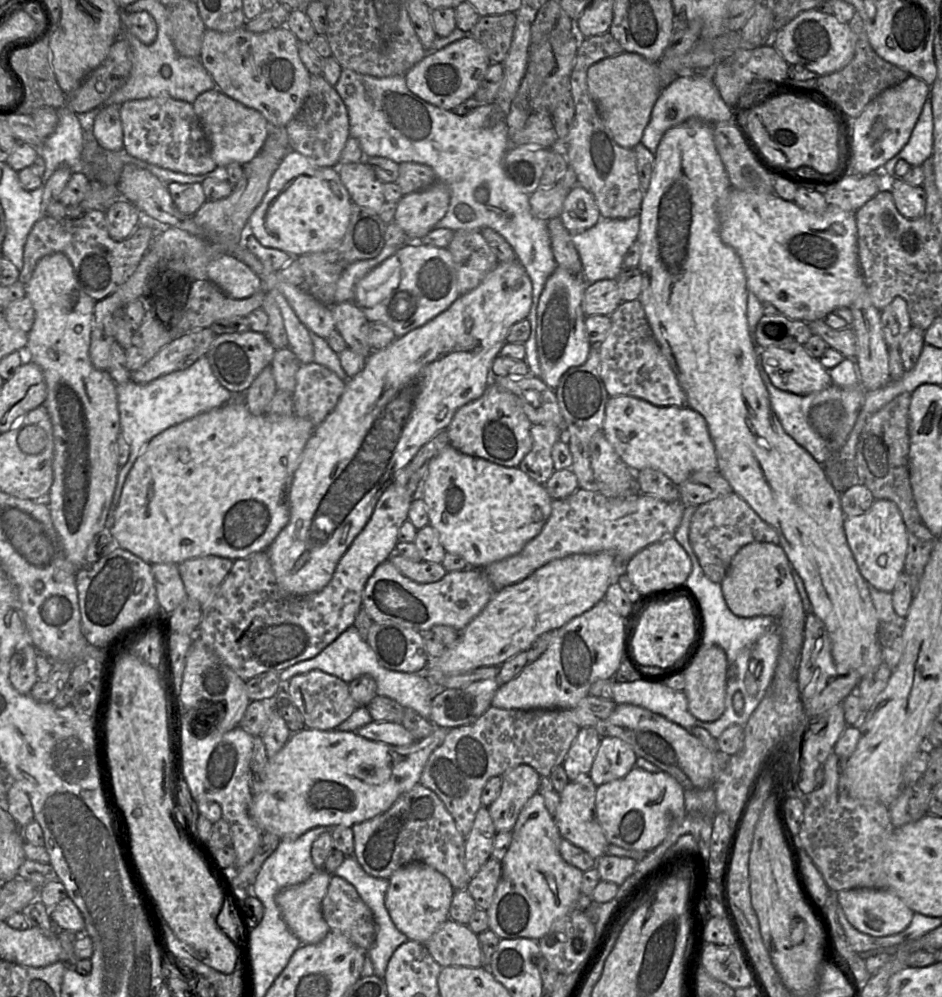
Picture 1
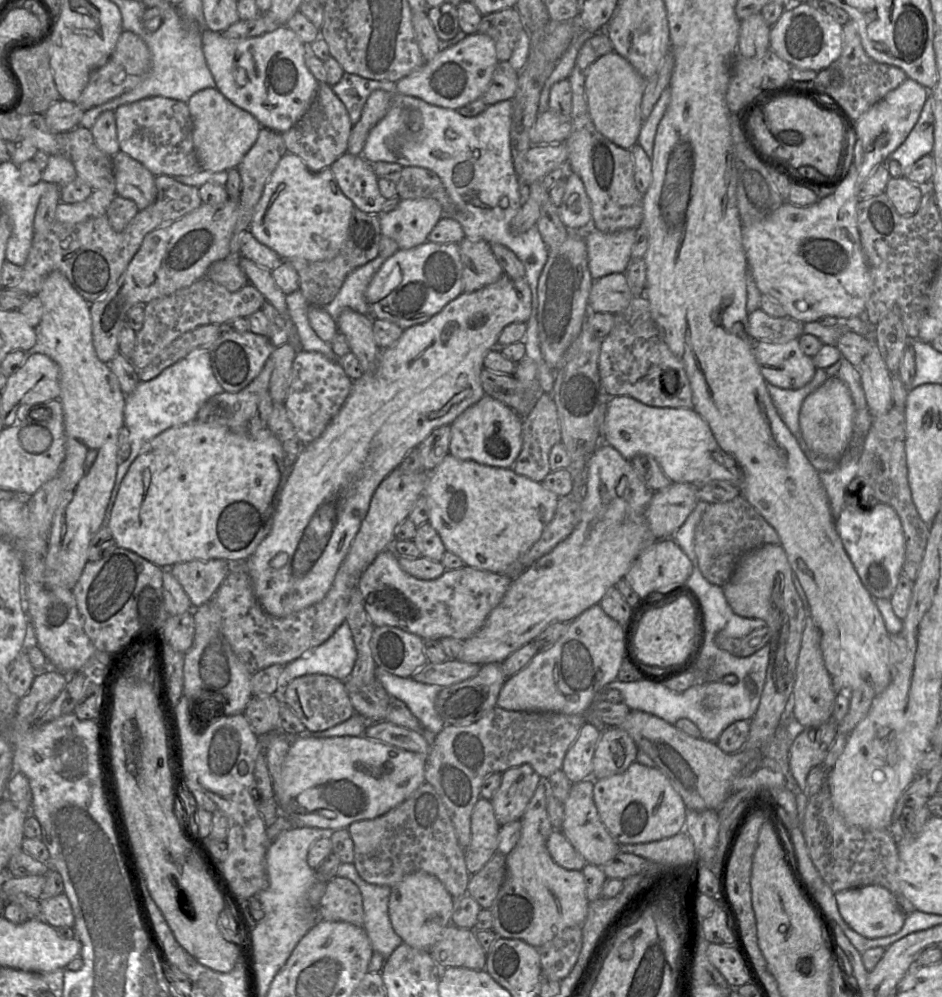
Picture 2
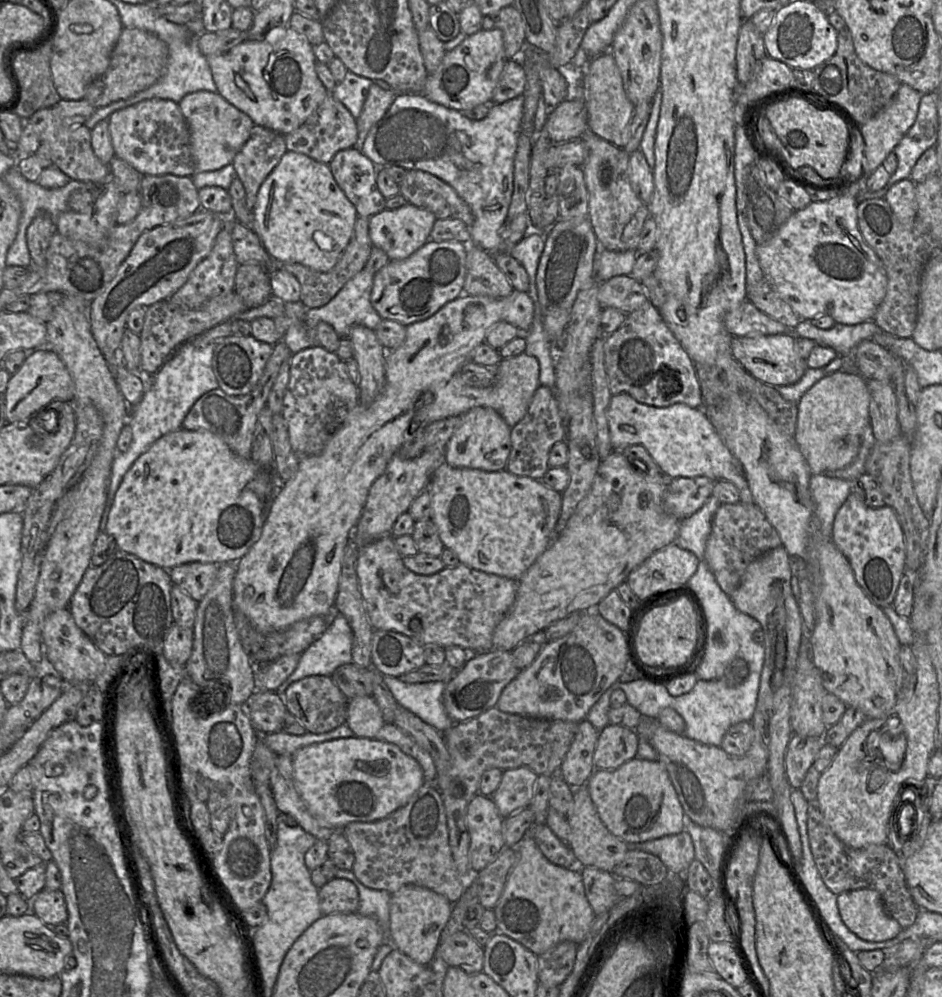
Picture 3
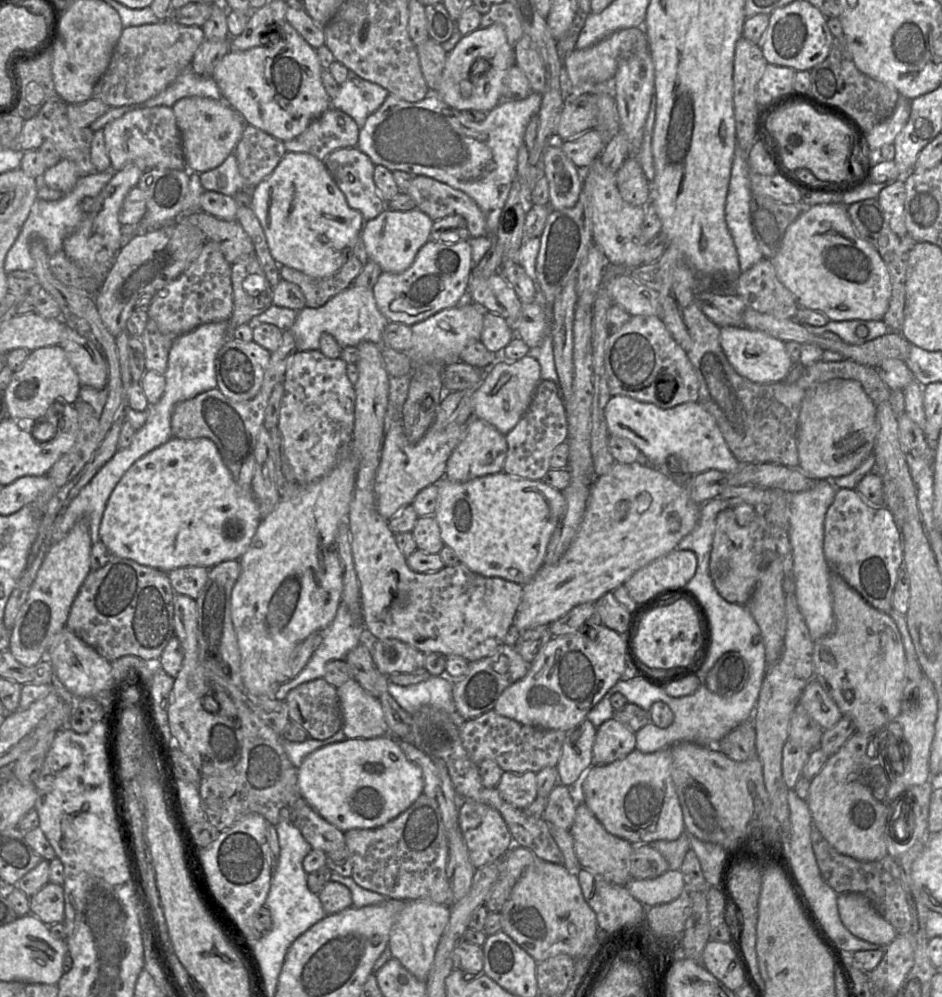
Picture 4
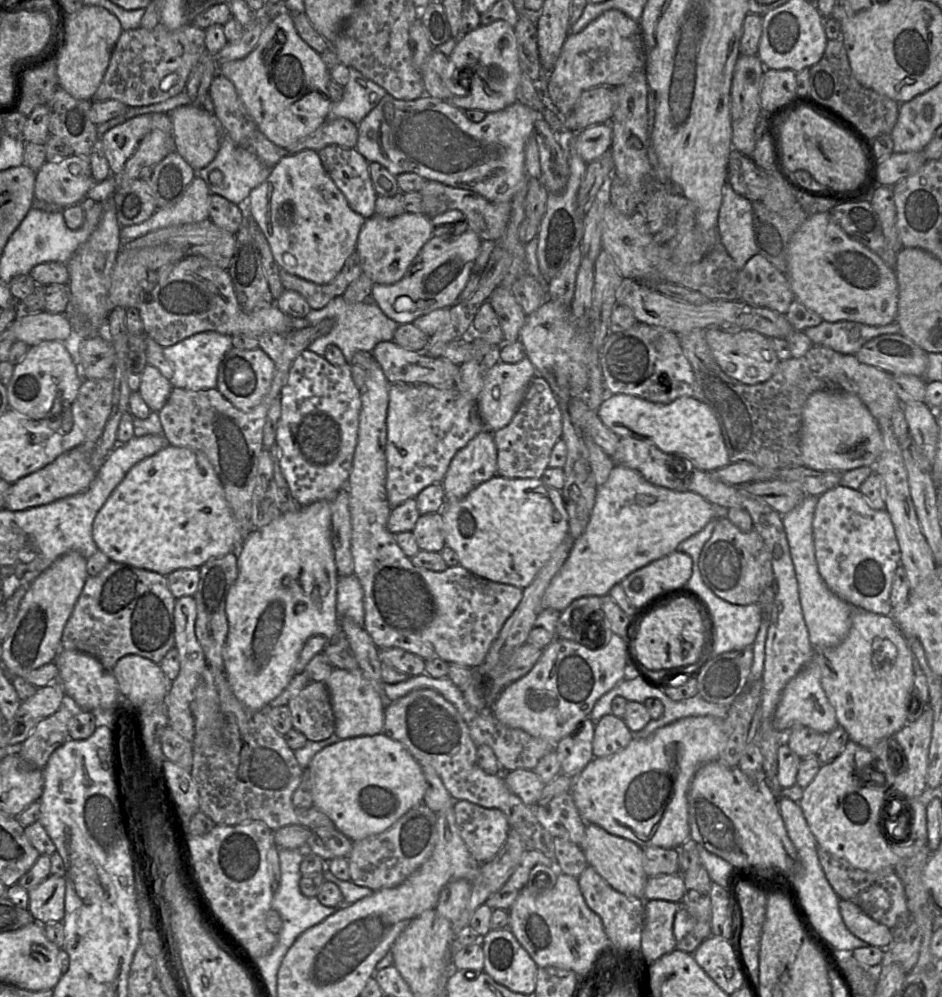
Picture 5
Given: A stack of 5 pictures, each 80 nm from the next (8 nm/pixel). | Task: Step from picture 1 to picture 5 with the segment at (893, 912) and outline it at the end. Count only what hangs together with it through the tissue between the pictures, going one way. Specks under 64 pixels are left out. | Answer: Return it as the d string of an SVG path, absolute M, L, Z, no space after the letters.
M840 899L839 909L846 927L857 938L879 948L893 944L891 929L873 920L853 902Z

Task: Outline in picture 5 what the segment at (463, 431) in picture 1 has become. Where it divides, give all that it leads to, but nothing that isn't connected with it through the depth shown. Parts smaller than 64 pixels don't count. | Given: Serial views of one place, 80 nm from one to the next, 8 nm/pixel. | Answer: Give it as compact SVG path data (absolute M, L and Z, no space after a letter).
M479 432L453 457L443 481L445 501L465 497L497 474L497 447L494 432Z

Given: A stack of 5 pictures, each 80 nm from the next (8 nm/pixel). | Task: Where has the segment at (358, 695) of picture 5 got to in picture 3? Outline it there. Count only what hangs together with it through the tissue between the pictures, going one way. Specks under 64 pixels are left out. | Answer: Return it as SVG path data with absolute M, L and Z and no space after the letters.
M356 696L348 700L345 723L354 736L373 739L377 737L385 721L372 696Z

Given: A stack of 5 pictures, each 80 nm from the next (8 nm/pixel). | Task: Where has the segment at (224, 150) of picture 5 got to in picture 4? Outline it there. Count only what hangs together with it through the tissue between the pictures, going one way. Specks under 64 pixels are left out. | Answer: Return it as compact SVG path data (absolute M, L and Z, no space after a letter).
M234 152L219 167L200 173L199 178L204 190L231 197L247 188L244 178L239 172Z

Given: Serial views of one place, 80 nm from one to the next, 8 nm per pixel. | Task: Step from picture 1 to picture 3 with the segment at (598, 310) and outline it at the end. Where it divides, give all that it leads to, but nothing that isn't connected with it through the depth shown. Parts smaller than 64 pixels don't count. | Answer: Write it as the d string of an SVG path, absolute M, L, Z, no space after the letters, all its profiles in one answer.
M619 275L600 282L598 300L603 308L615 308L628 314L640 308L649 297L641 282L631 275Z

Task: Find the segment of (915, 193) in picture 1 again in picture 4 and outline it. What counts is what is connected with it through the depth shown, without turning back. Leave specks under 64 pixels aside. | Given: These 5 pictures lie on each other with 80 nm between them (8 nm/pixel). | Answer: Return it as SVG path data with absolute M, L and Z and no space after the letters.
M904 178L895 180L891 185L883 188L877 197L879 204L889 215L891 230L899 237L907 235L904 217L905 197Z

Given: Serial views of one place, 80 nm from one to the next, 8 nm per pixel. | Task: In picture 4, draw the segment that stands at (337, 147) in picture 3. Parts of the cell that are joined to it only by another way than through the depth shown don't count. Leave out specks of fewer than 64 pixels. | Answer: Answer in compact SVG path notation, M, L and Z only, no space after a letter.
M330 106L304 132L284 142L284 146L287 152L309 153L323 161L339 148L357 147L359 131L353 118Z

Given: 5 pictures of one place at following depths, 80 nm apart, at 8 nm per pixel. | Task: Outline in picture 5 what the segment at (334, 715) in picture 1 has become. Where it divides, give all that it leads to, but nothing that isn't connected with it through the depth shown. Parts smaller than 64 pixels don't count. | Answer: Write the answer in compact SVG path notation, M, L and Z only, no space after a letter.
M310 681L288 702L292 725L308 740L322 741L335 731L335 717L325 682Z

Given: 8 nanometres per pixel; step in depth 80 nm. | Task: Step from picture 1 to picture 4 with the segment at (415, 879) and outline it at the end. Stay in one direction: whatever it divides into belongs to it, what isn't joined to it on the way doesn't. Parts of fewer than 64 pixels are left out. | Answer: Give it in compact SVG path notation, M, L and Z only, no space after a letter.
M429 900L406 901L399 913L388 941L393 958L417 979L426 981L434 961L436 949L450 920L450 907Z

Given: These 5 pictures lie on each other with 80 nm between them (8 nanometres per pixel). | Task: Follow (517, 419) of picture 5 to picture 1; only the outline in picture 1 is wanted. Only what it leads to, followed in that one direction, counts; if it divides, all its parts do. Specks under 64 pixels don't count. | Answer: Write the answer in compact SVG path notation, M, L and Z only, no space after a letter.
M546 423L533 424L530 432L532 449L518 467L535 482L545 485L555 471L552 448L563 437L563 431L554 424Z

